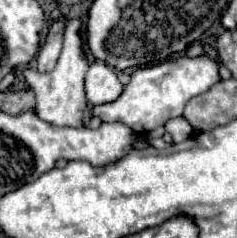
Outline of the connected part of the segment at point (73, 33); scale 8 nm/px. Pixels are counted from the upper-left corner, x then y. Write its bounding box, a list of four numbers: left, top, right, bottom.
[23,21,87,127]

